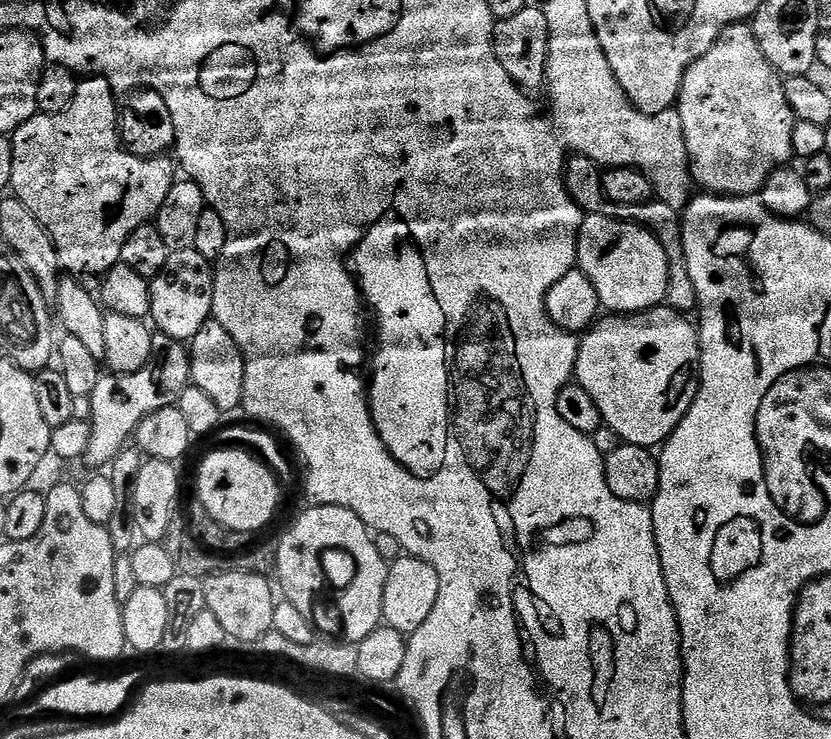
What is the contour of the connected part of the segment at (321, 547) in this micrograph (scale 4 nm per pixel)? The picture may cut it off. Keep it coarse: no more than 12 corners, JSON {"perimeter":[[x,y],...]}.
{"perimeter":[[308,507],[276,544],[283,599],[357,645],[389,561],[358,514]]}

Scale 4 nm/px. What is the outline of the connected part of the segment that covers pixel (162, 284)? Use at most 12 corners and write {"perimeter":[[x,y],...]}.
{"perimeter":[[171,253],[150,282],[155,331],[192,341],[211,317],[213,261]]}

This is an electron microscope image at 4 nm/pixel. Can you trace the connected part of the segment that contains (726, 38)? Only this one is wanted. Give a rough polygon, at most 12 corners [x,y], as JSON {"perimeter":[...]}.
{"perimeter":[[751,23],[686,70],[693,181],[756,196],[797,117]]}

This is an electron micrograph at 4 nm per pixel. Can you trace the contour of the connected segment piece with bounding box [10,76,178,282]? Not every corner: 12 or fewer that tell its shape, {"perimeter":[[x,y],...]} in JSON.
{"perimeter":[[81,79],[18,125],[11,195],[61,269],[99,281],[178,179],[124,149],[118,96]]}

